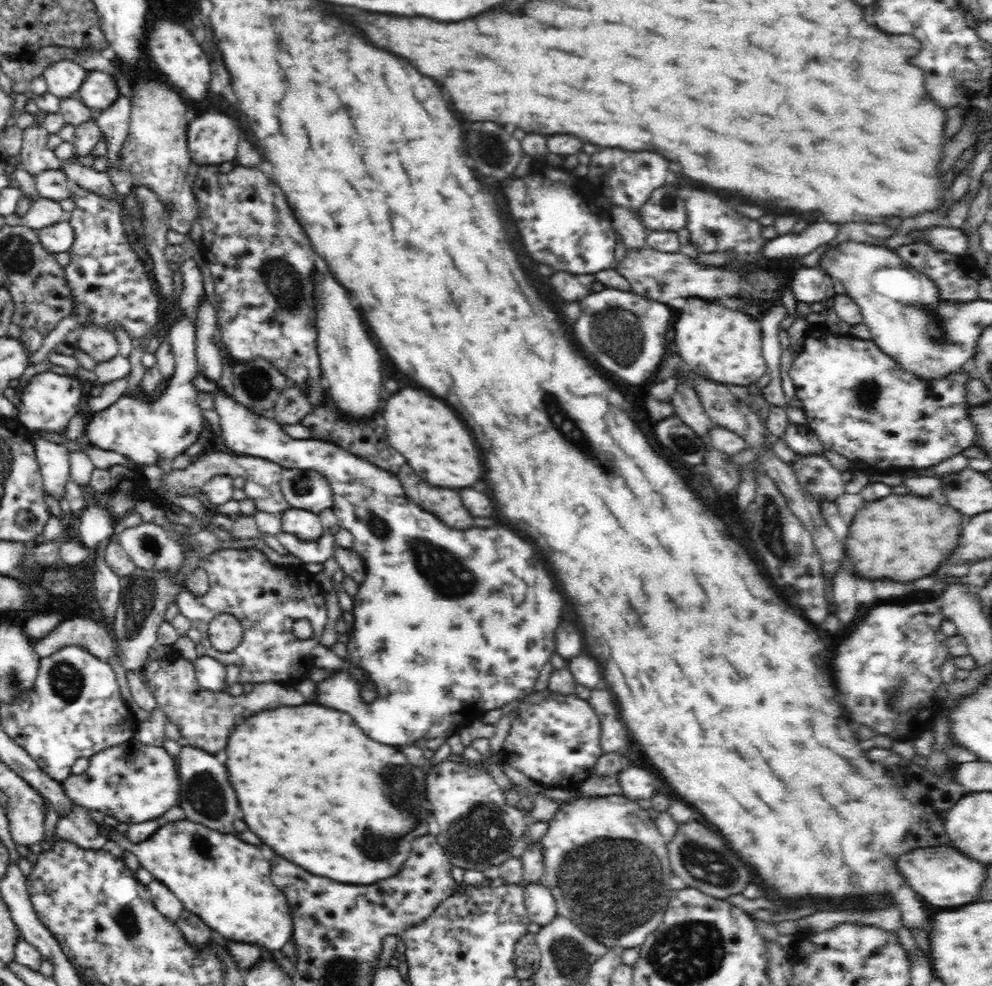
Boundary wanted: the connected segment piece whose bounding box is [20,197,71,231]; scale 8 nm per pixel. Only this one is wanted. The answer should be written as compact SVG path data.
M40 197L31 203L28 211L20 217L21 224L40 230L60 221L68 221L71 213L63 211L59 201Z

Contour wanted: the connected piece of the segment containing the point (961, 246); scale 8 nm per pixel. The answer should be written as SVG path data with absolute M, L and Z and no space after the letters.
M947 225L930 227L927 229L924 239L921 240L934 250L955 255L967 255L968 241L968 236L960 228L954 230L954 227Z

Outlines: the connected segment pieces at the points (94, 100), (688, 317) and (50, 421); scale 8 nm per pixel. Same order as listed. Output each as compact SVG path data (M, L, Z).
M102 71L87 72L78 97L94 113L106 110L120 97L116 80Z
M690 298L686 310L680 310L676 322L676 346L682 363L702 378L729 386L750 386L766 374L762 357L762 332L759 323L738 309L710 306L699 298Z
M50 370L34 375L24 387L17 419L30 431L61 433L70 419L79 412L82 403L82 388L75 376L60 375Z

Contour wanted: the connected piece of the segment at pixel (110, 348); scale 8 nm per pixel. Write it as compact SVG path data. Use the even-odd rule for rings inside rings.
M92 323L82 326L76 347L90 355L97 363L110 360L119 354L114 333L108 331L108 327L98 327Z

